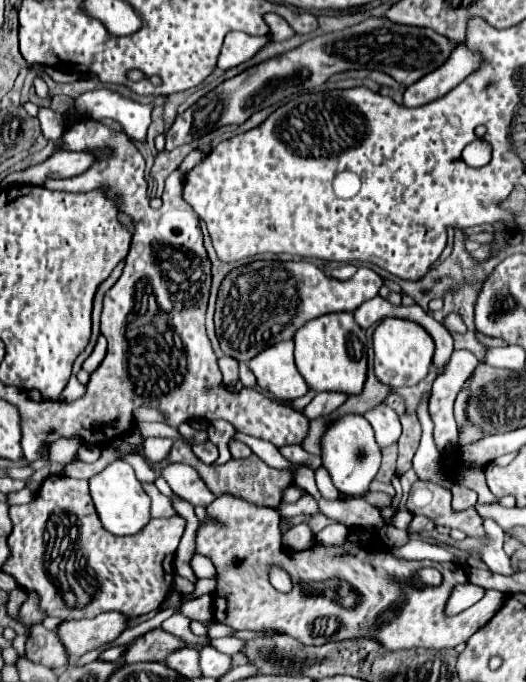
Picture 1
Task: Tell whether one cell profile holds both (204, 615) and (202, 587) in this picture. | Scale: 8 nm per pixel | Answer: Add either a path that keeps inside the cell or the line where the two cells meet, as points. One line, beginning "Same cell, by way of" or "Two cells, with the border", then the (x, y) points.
Two cells, with the border (180, 604), (186, 603), (187, 601), (193, 600), (194, 598), (206, 594), (213, 595)

